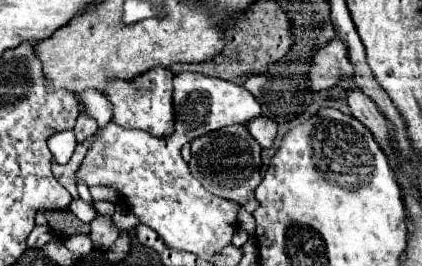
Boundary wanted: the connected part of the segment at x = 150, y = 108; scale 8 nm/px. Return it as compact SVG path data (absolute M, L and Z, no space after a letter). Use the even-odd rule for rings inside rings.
M156 66L132 80L106 80L106 96L114 108L112 122L122 128L138 128L160 138L172 134L172 76L174 74L168 68Z

